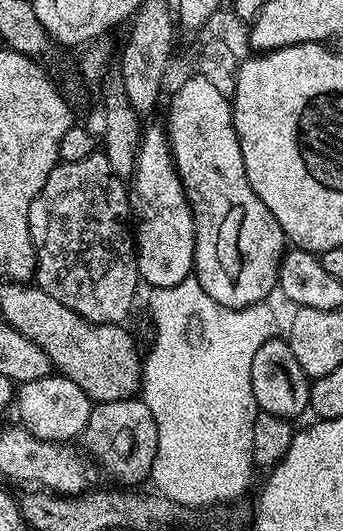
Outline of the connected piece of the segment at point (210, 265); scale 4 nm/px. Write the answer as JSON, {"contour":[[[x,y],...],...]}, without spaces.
{"contour":[[[199,75],[188,77],[181,83],[180,90],[172,97],[172,106],[168,109],[166,128],[168,131],[168,142],[172,148],[172,161],[176,164],[176,170],[180,176],[184,194],[188,196],[188,202],[192,208],[192,218],[196,224],[196,264],[194,266],[194,275],[202,283],[206,295],[210,295],[210,299],[214,299],[226,307],[230,307],[231,309],[245,309],[251,305],[261,304],[267,298],[264,296],[271,289],[275,290],[277,288],[280,280],[280,260],[286,252],[286,238],[282,227],[278,223],[278,219],[274,219],[274,215],[270,215],[266,203],[262,203],[262,199],[258,199],[254,187],[250,187],[250,179],[246,179],[246,171],[242,163],[242,147],[238,143],[238,135],[232,122],[232,106],[229,98],[222,96],[221,92],[206,78]]]}

